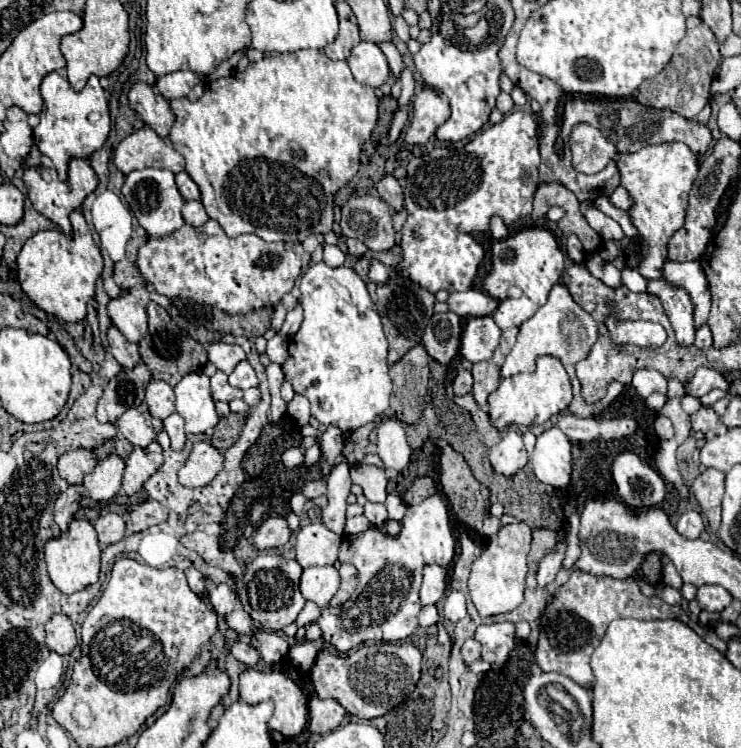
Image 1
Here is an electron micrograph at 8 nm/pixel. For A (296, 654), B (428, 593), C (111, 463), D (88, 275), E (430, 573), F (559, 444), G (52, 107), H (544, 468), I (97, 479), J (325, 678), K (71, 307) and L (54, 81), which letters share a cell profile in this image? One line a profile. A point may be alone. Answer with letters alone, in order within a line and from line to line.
A
B E
C I
D K
F H
G L
J

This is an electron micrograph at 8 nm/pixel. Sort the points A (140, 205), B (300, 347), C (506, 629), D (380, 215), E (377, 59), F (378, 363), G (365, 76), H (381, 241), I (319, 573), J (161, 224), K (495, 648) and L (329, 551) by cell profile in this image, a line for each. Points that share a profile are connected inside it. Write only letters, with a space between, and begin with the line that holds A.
A J
B F
C K
D H
E G
I
L

